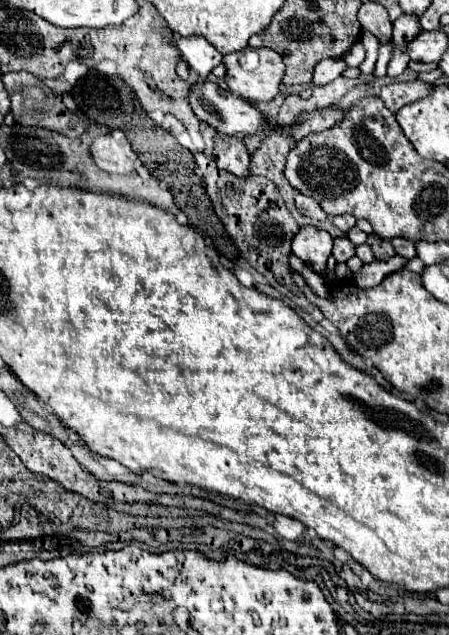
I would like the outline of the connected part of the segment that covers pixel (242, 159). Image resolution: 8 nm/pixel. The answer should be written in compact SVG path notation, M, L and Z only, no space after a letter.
M233 136L229 138L229 142L233 148L215 148L215 162L221 170L227 170L235 174L237 178L247 178L249 176L249 152Z

